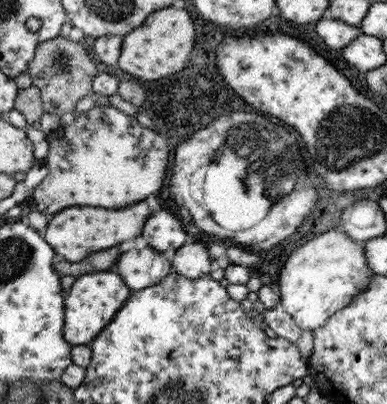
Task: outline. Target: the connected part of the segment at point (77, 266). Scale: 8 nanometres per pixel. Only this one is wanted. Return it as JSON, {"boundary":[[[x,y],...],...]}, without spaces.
{"boundary":[[[111,247],[111,249],[107,249],[107,251],[93,253],[93,255],[84,257],[76,262],[65,261],[61,256],[55,255],[51,266],[53,266],[55,272],[61,276],[72,275],[76,278],[80,275],[89,274],[90,272],[112,270],[119,255],[121,255],[121,247]]]}

